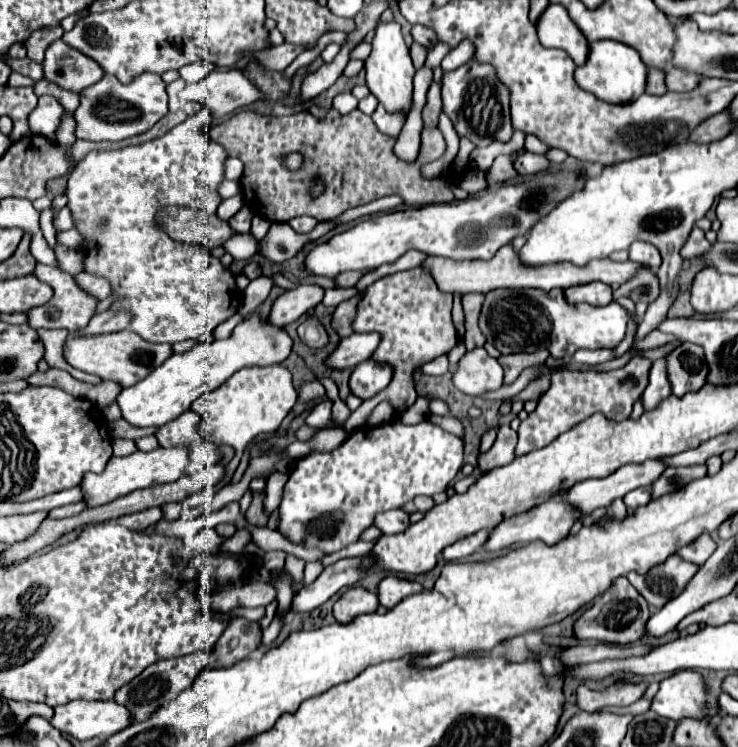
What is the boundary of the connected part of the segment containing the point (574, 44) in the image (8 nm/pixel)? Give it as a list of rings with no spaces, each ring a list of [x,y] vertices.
[[[554,3],[538,19],[538,37],[544,47],[564,49],[576,63],[584,65],[590,53],[590,43],[578,25],[568,15],[566,7]]]

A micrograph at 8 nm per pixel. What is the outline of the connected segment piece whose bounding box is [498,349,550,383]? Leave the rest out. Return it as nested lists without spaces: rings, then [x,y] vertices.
[[[540,349],[536,353],[514,353],[514,355],[502,355],[498,357],[500,365],[504,367],[504,383],[514,383],[518,375],[532,365],[540,365],[546,361],[550,353],[546,349]]]

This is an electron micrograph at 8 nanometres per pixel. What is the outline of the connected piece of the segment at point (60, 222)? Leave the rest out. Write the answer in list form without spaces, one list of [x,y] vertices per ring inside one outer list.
[[[64,207],[64,209],[58,209],[54,211],[54,217],[52,217],[52,225],[56,231],[66,231],[66,229],[72,229],[72,219],[70,219],[70,211]]]

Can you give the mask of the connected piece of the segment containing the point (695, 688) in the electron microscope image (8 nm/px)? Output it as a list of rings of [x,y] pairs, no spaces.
[[[678,671],[670,677],[666,677],[662,683],[660,683],[660,689],[658,693],[652,697],[652,703],[650,703],[650,711],[658,713],[660,717],[668,717],[668,719],[682,719],[682,715],[706,715],[706,711],[720,711],[718,709],[718,703],[716,699],[708,693],[704,681],[702,681],[702,675],[698,671]]]

